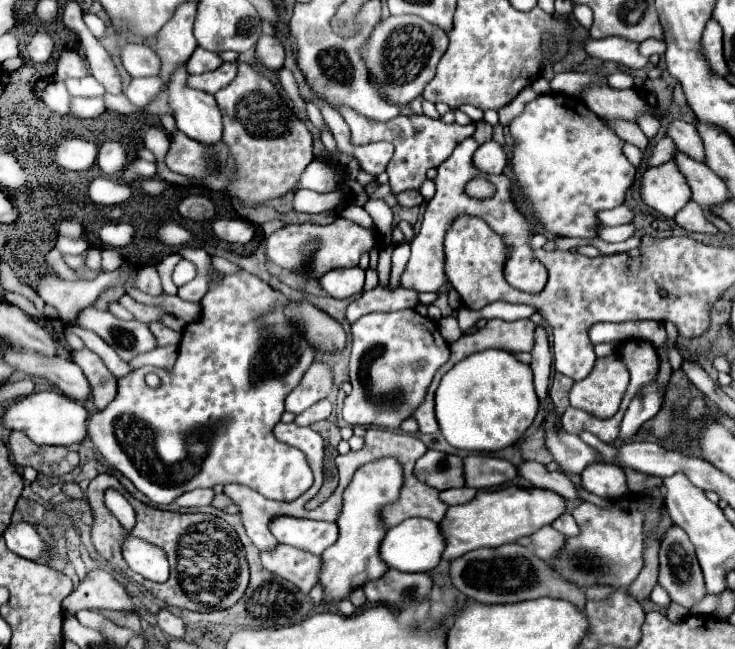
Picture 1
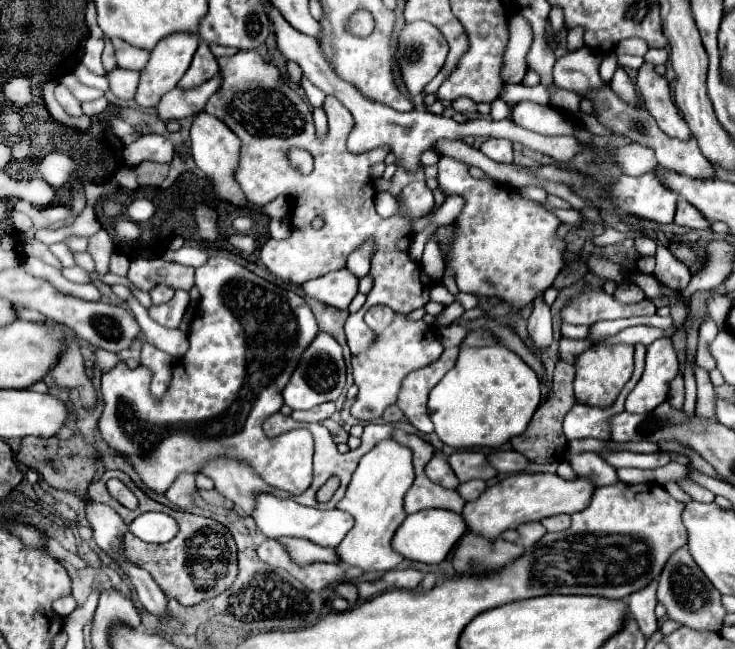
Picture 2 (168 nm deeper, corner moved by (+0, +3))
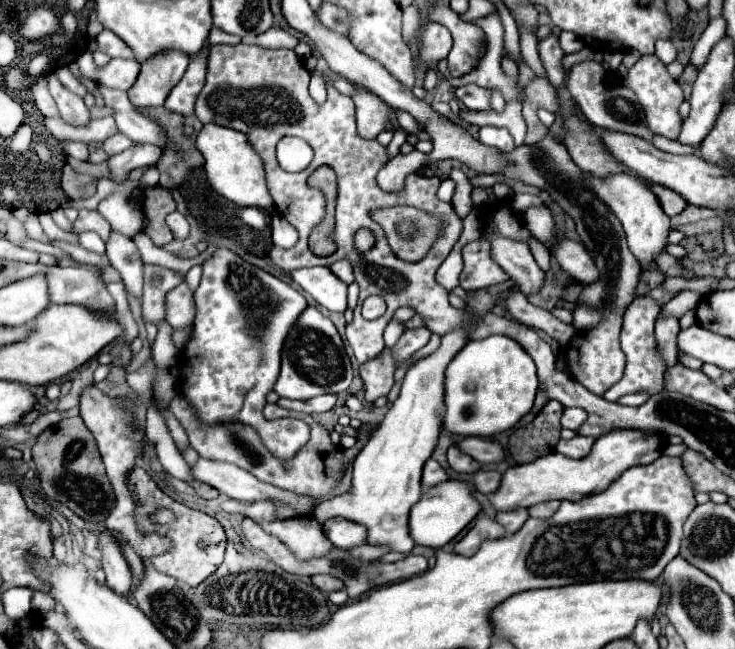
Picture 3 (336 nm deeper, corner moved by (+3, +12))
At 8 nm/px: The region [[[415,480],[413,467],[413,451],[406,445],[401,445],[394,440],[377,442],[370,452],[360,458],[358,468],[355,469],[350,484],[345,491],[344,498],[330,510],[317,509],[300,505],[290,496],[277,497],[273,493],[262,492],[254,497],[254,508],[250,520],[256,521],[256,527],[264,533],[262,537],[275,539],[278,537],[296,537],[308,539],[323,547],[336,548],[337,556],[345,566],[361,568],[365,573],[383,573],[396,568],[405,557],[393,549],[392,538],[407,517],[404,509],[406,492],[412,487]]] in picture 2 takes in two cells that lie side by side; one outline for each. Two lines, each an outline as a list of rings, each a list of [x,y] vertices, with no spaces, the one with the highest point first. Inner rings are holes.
[[[379,441],[360,458],[344,498],[336,504],[353,518],[352,529],[335,547],[343,565],[361,568],[365,573],[383,573],[404,561],[405,557],[393,549],[392,538],[407,517],[404,499],[414,480],[413,451],[397,441]]]
[[[268,492],[255,495],[254,508],[249,519],[256,521],[256,527],[264,533],[262,535],[264,538],[275,540],[278,537],[303,538],[323,547],[333,548],[340,545],[348,531],[353,527],[352,516],[341,509],[322,510],[308,507],[296,503],[290,496],[280,498]]]

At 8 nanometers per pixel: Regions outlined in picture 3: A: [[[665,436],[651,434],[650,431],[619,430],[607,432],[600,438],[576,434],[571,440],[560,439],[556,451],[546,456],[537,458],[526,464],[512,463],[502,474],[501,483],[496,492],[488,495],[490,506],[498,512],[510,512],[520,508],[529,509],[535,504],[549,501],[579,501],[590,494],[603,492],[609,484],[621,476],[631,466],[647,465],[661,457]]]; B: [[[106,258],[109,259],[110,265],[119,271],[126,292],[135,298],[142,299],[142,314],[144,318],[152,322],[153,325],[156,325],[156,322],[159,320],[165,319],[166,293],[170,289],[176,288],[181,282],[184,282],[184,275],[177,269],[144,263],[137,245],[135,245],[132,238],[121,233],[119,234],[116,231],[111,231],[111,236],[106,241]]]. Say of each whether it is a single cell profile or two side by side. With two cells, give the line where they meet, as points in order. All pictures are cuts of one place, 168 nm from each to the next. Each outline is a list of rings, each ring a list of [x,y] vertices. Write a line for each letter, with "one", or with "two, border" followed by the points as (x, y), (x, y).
A: two, border (595, 439), (590, 451), (583, 457), (569, 457), (556, 451)
B: two, border (144, 263), (142, 267), (142, 298)

